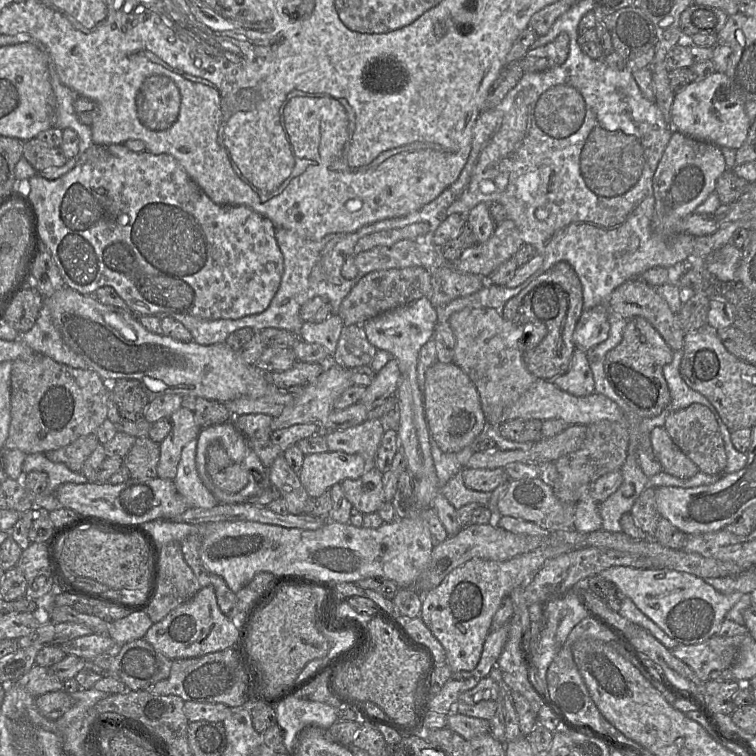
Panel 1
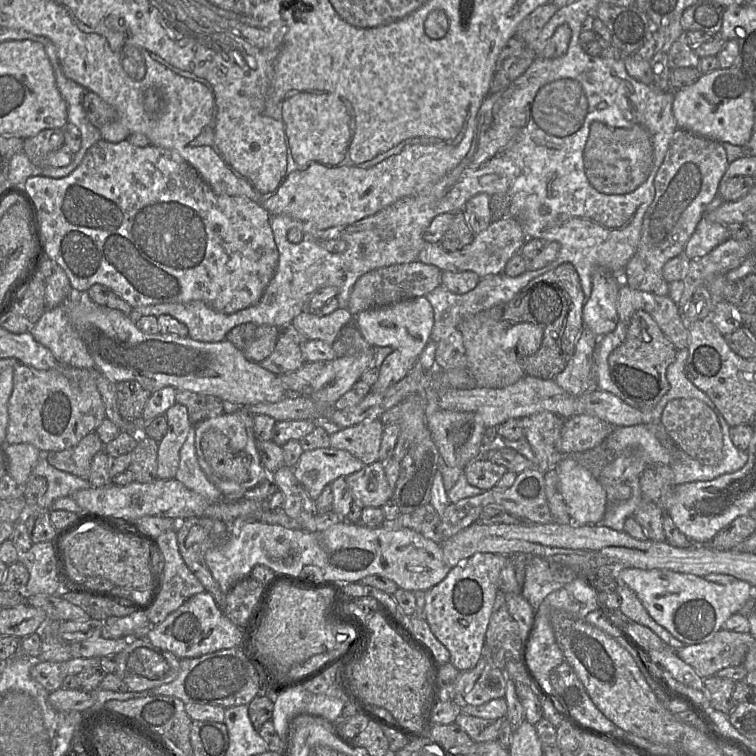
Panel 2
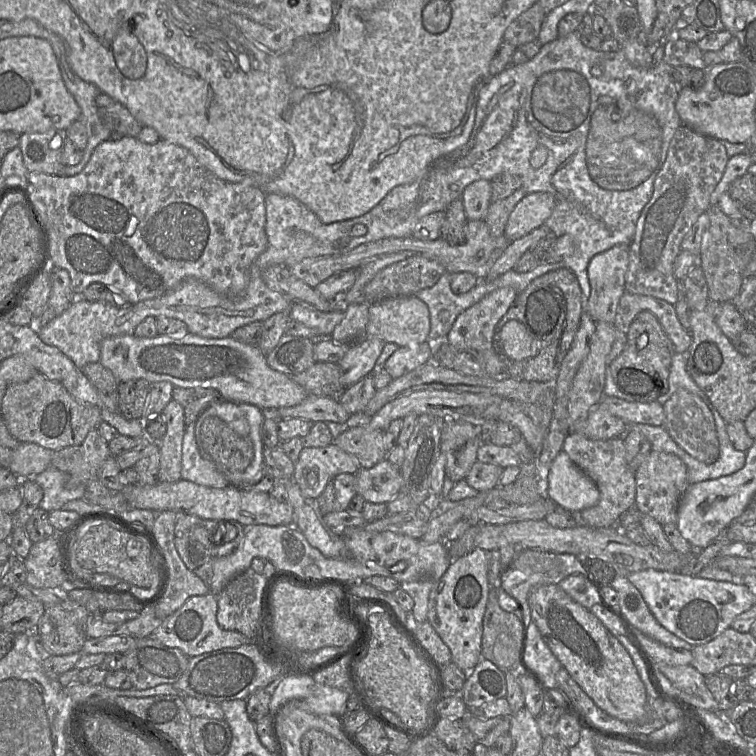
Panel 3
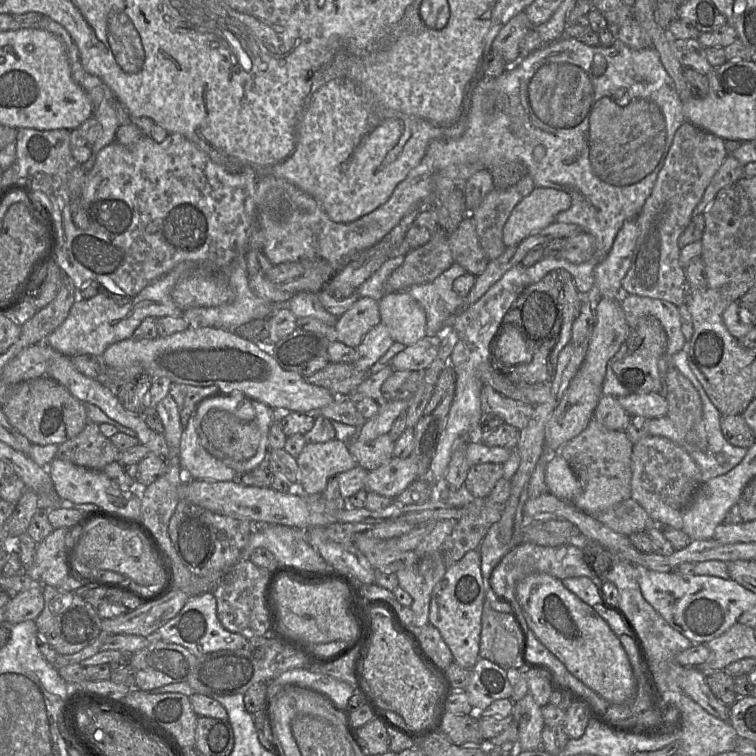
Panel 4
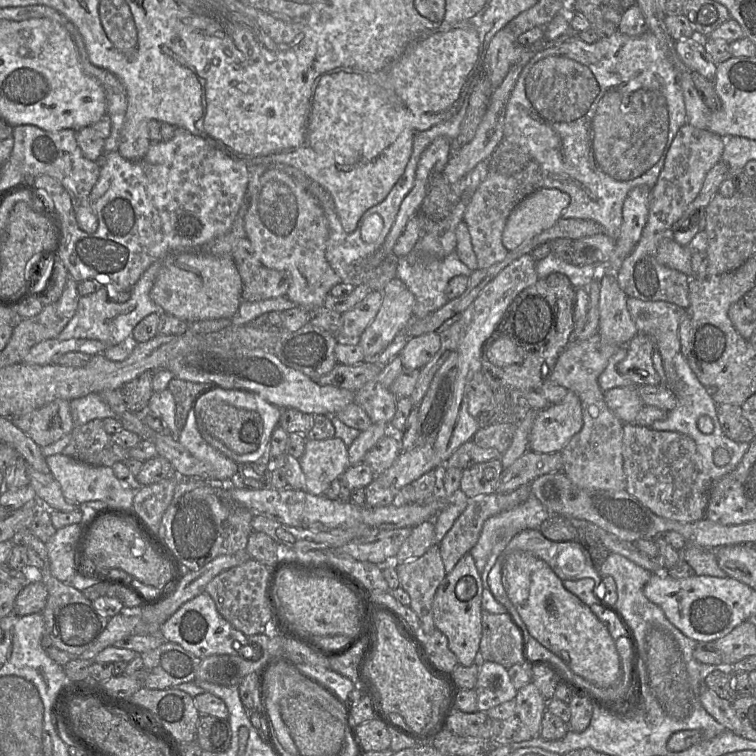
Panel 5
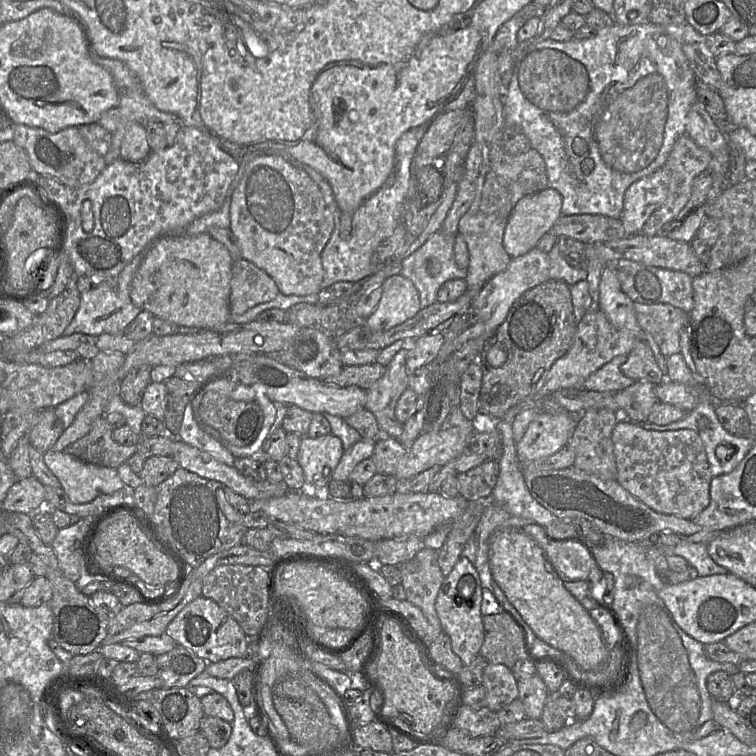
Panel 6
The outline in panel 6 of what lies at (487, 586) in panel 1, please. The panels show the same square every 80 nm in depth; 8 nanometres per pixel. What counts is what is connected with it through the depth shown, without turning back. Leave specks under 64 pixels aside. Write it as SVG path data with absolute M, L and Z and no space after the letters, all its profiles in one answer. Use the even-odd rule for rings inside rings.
M460 557L451 573L445 577L436 598L436 612L442 630L451 639L453 652L468 666L480 654L485 631L481 613L482 586L479 574L466 557Z

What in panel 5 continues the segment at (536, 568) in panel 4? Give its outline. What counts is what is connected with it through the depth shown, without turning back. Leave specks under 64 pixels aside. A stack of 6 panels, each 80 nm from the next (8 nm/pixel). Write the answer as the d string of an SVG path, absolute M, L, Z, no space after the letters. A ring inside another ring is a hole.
M528 529L518 533L514 537L502 537L493 547L485 569L480 574L483 588L488 587L494 598L506 609L507 602L510 599L502 584L502 566L506 556L515 551L527 552L541 559L550 566L562 581L591 578L595 582L595 590L604 585L604 578L599 573L599 566L593 564L586 547L580 540L554 542L545 538L540 530Z

